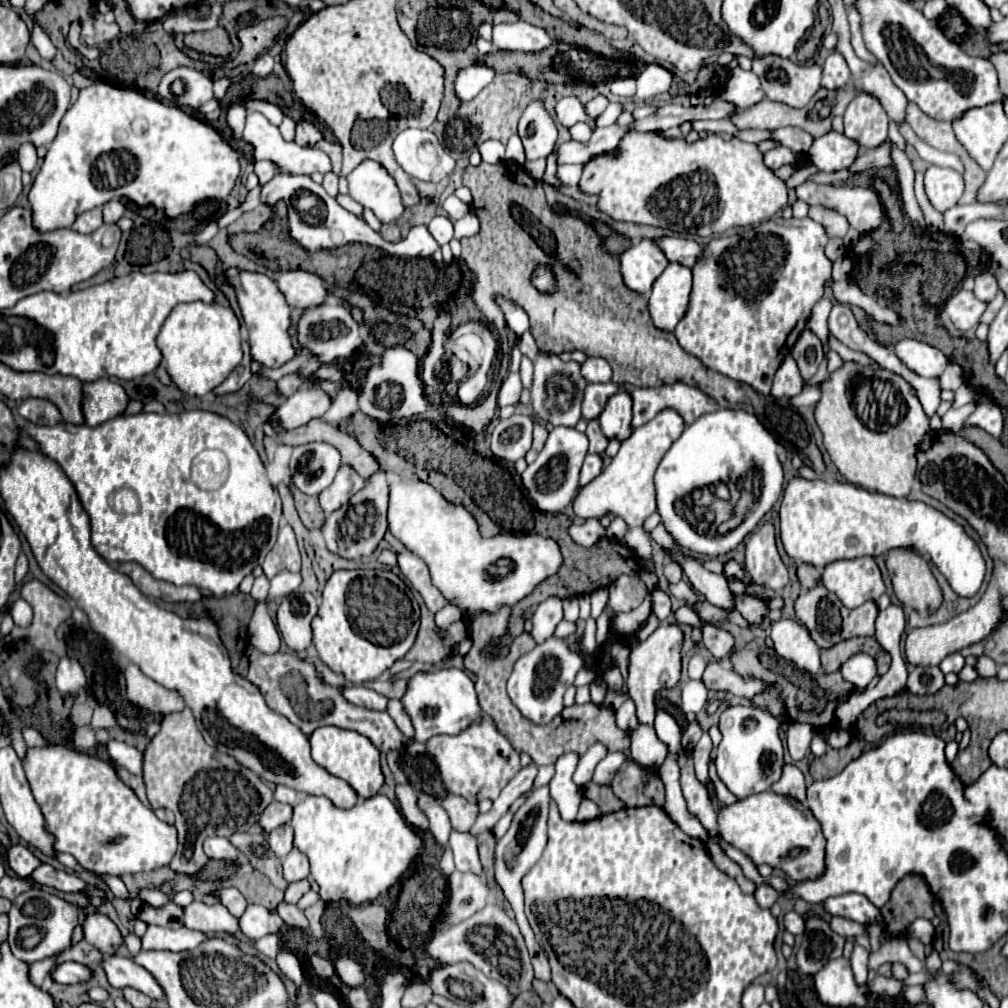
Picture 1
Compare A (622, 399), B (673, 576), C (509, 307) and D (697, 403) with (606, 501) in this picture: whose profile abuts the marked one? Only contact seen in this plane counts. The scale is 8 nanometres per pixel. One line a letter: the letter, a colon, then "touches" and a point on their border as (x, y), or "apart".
A: touches (628, 436)
B: apart
C: apart
D: touches (660, 412)

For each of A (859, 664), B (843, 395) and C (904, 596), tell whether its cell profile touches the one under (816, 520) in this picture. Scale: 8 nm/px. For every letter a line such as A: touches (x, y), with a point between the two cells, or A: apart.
A: apart
B: touches (873, 490)
C: touches (913, 548)

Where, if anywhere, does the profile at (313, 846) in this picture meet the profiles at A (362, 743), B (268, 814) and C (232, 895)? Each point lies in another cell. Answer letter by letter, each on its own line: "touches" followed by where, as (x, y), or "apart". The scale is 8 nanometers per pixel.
A: touches (369, 797)
B: touches (291, 812)
C: apart

